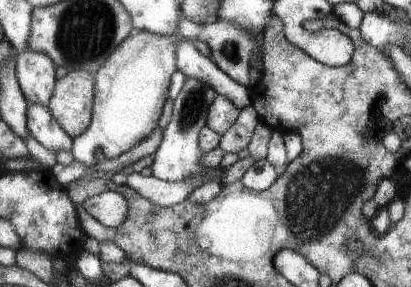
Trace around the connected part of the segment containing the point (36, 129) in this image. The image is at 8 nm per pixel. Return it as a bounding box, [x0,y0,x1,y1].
[28,104,73,153]

